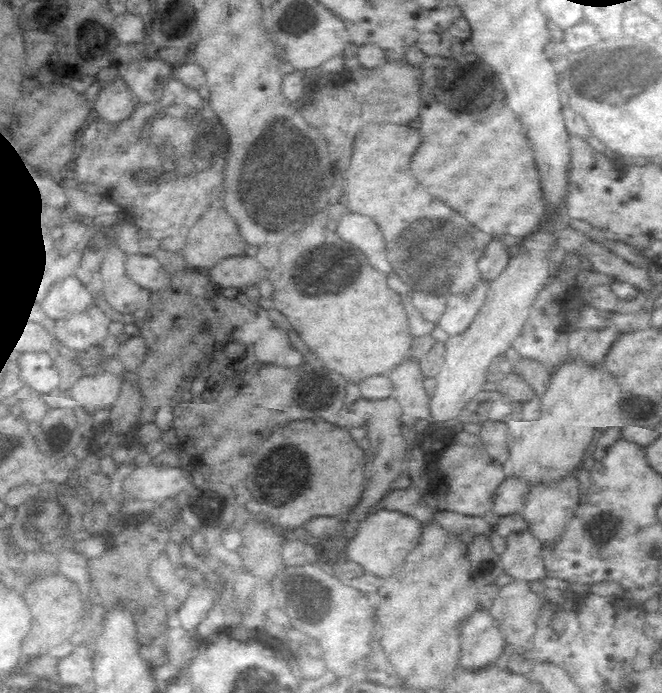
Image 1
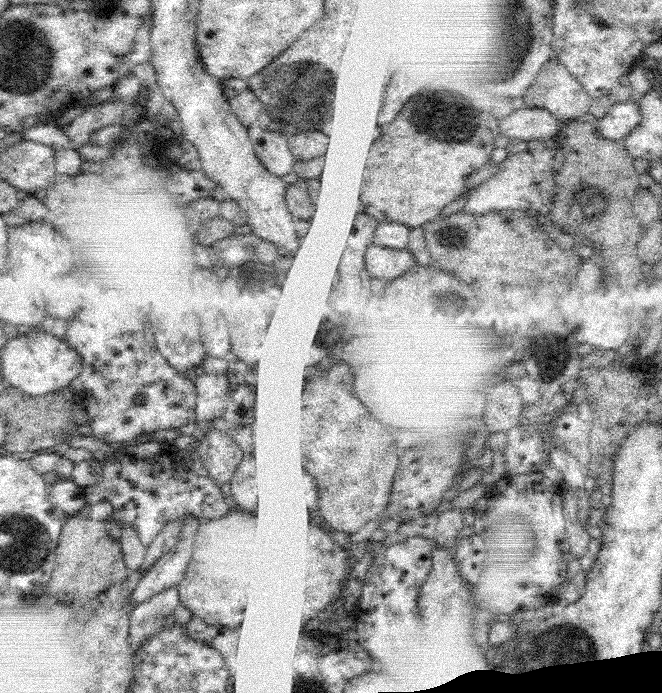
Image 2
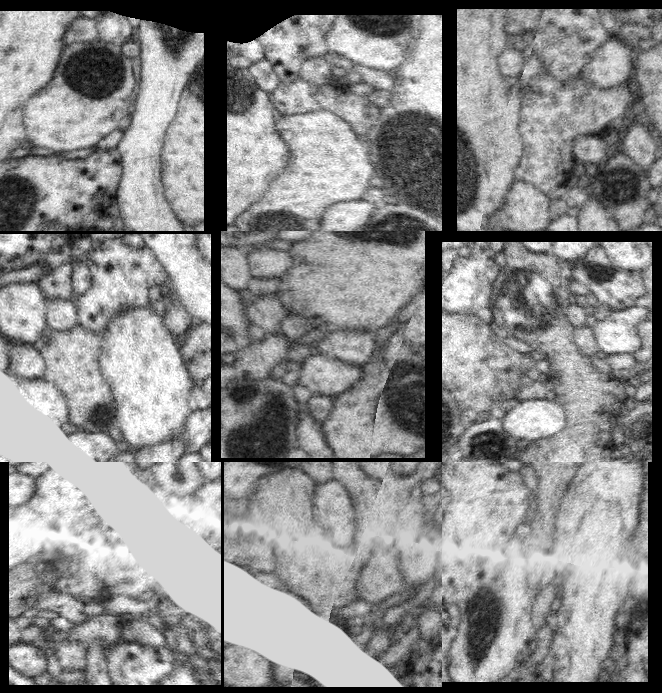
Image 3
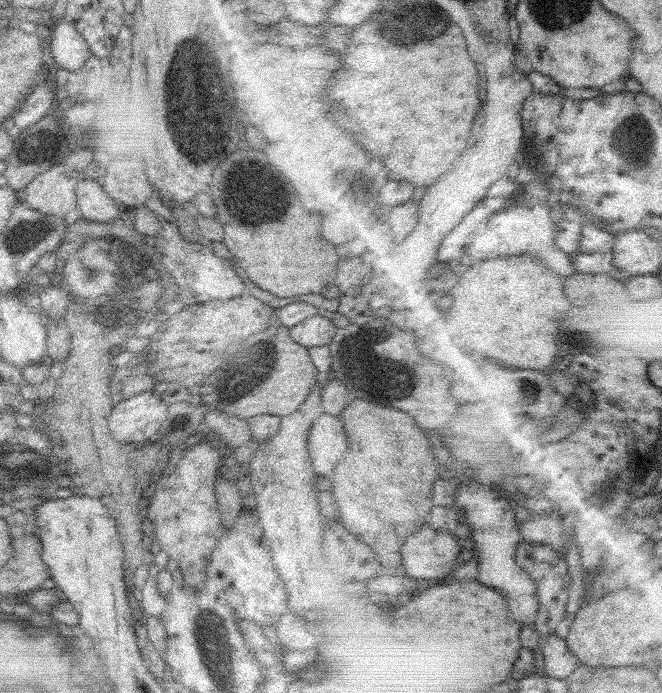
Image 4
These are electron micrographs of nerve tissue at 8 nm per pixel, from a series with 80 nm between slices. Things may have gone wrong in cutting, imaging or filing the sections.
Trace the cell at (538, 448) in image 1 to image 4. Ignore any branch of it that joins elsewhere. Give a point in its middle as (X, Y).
(508, 300)

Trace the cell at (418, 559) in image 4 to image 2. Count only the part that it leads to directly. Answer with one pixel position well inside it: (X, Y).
(251, 487)

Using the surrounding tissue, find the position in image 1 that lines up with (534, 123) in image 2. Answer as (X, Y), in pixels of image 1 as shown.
(237, 276)

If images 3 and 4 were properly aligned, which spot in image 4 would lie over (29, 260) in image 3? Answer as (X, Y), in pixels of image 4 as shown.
(619, 215)

